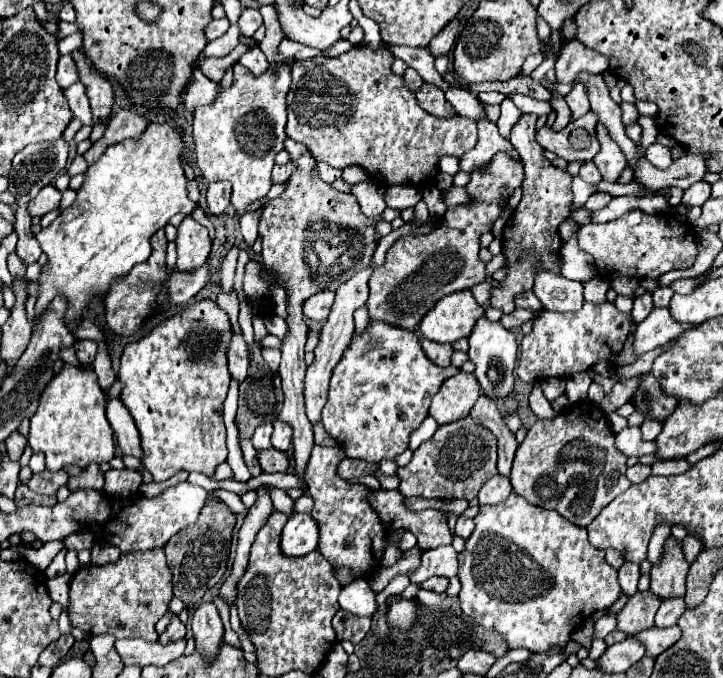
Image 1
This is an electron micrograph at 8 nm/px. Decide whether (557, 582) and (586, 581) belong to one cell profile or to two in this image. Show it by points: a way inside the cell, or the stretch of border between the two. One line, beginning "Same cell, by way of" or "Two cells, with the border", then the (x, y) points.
Same cell, by way of (569, 572), (585, 582)

